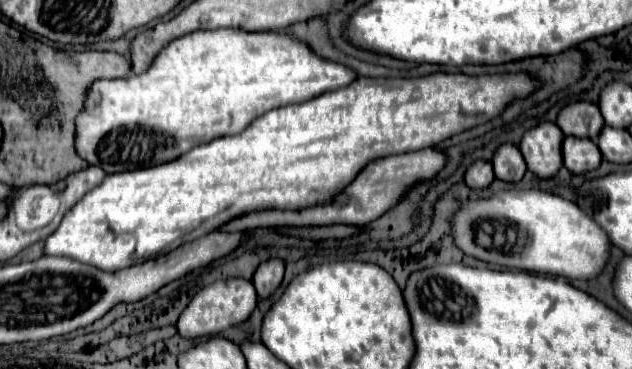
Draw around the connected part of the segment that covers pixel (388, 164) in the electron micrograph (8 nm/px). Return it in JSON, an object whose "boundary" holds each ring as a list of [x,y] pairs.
{"boundary":[[[425,148],[409,154],[397,154],[397,156],[387,156],[381,160],[371,162],[357,178],[353,184],[347,186],[347,192],[327,206],[315,206],[307,208],[301,212],[283,212],[283,210],[273,210],[273,212],[253,212],[247,216],[241,216],[229,224],[225,224],[221,230],[235,232],[235,230],[251,230],[251,228],[265,228],[265,226],[323,226],[323,224],[369,224],[377,218],[381,218],[387,210],[397,206],[401,198],[409,192],[411,186],[429,182],[433,180],[447,164],[447,156],[439,148]]]}

